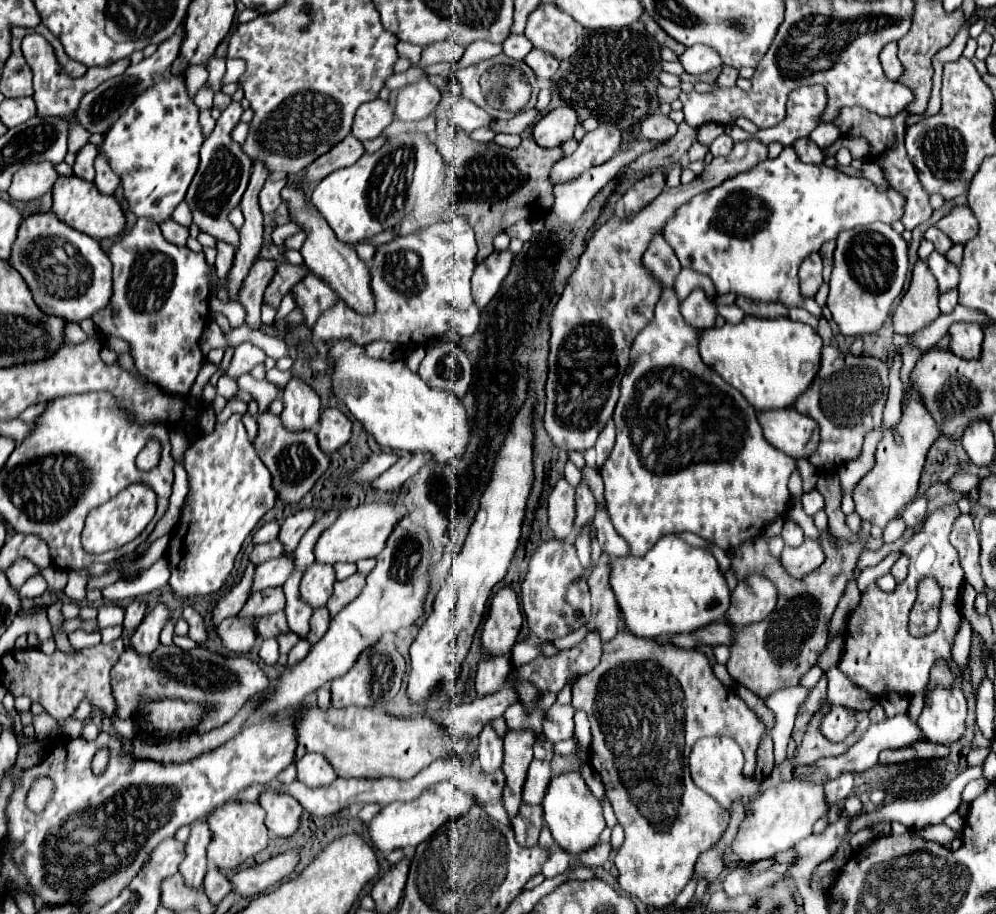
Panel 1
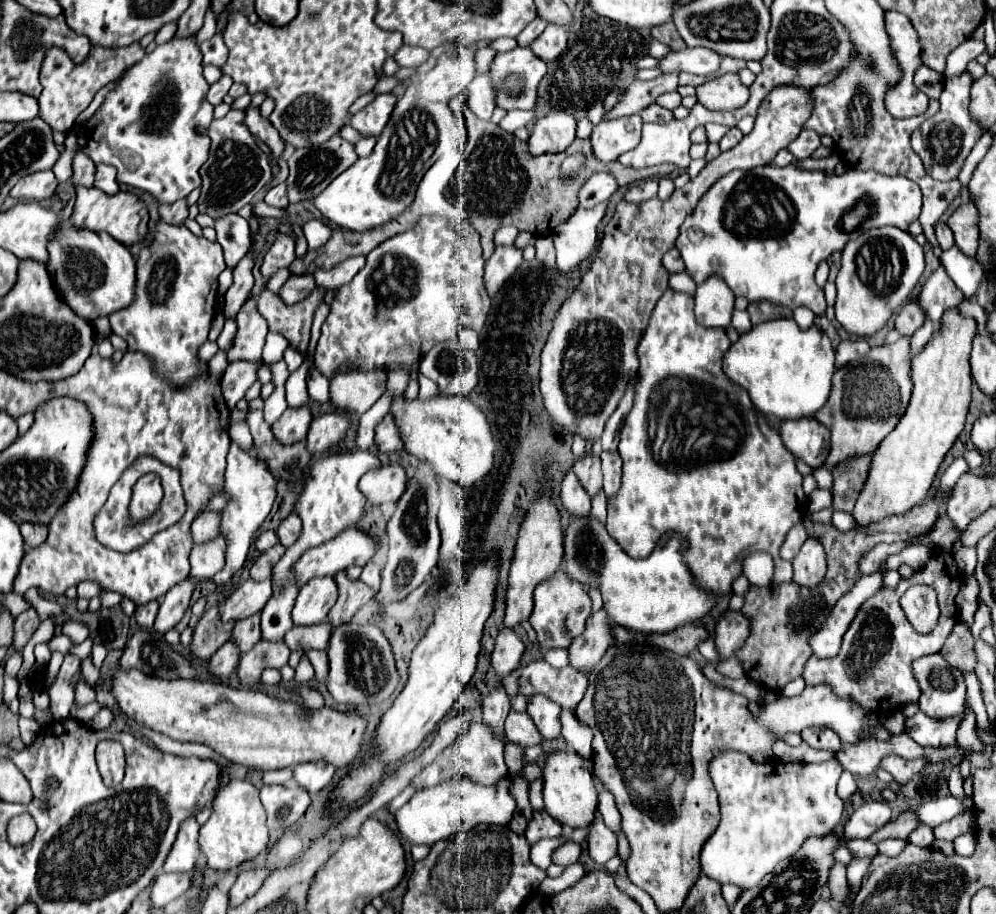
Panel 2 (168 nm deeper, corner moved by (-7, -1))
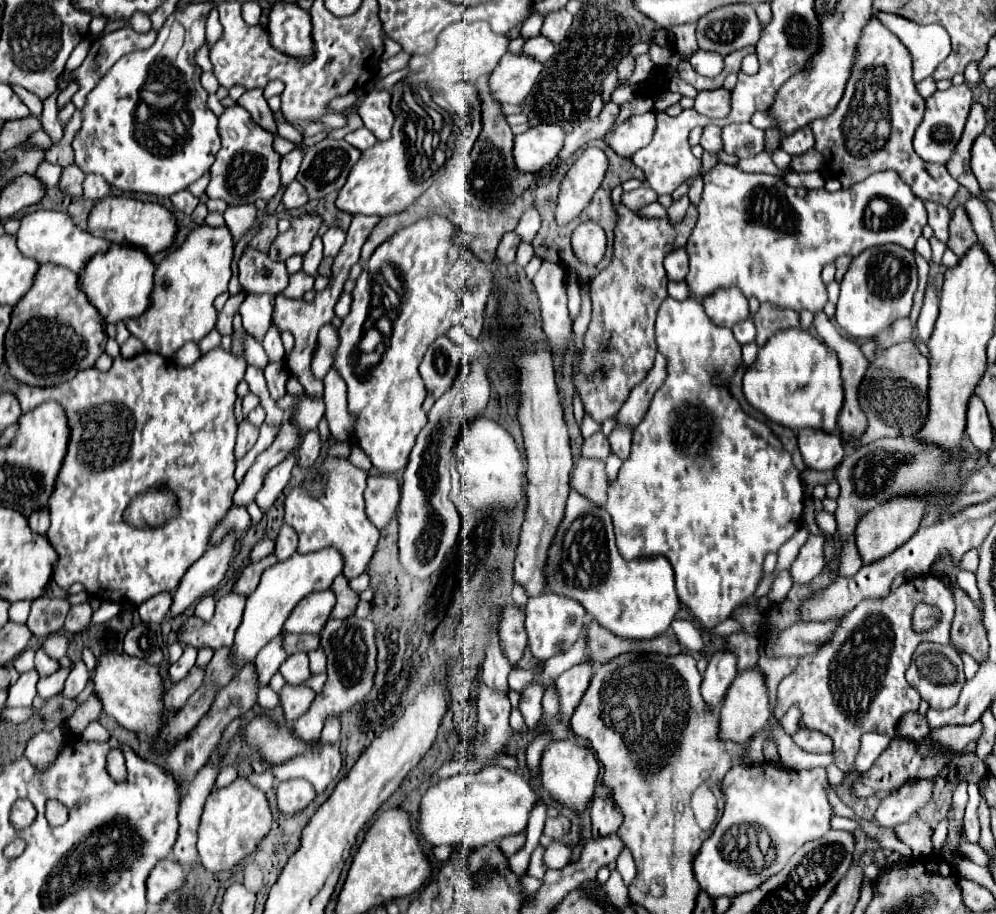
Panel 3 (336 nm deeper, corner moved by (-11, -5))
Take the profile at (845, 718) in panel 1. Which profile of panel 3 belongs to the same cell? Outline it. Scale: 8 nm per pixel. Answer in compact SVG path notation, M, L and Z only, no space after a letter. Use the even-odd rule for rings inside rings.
M801 728L799 732L793 734L793 740L807 752L813 752L813 754L827 754L833 750L833 740L823 734L823 732L817 732L817 730L807 730L807 728Z

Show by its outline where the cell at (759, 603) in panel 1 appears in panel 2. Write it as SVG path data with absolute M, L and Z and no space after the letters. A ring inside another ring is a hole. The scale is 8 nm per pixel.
M725 612L715 626L715 650L719 660L735 656L749 636L749 622L741 612Z

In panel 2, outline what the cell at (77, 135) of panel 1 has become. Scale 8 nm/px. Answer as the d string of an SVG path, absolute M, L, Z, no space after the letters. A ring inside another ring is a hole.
M131 44L127 48L91 46L91 52L87 54L87 60L83 64L75 64L75 62L69 60L69 56L63 50L51 48L47 52L47 58L45 58L43 68L41 68L43 92L39 96L39 108L41 108L39 118L43 118L53 130L59 130L59 132L65 134L75 124L75 118L79 116L79 112L85 110L91 104L93 96L103 86L107 86L109 82L119 78L123 68L139 62L143 56L145 56L145 50L141 48L141 44Z

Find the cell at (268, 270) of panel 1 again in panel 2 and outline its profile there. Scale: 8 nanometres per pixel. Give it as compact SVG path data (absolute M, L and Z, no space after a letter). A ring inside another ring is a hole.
M277 232L273 246L267 250L267 254L263 258L261 274L265 278L271 278L279 268L285 268L295 260L295 240L297 240L295 234Z

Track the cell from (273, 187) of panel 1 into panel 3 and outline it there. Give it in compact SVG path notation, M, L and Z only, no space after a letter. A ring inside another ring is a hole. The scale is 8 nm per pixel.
M293 180L293 182L287 186L281 202L283 202L283 206L285 206L287 210L299 208L299 206L307 204L307 192L305 192L305 188L303 188L297 180Z

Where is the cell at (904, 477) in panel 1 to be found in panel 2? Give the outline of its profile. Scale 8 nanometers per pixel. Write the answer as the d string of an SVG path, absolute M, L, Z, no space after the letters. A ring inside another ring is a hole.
M957 306L949 308L941 316L937 334L913 358L911 402L891 436L879 444L873 456L869 478L851 512L857 526L867 526L893 514L905 514L927 498L935 474L961 434L969 412L973 384L969 354L975 334L977 320L973 316L961 316Z

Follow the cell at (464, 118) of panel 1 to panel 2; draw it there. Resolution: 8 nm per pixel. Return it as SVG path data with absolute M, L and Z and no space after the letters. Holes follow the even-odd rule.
M481 74L469 84L467 96L469 96L471 112L477 114L481 120L491 120L495 108L495 90L491 86L489 74Z

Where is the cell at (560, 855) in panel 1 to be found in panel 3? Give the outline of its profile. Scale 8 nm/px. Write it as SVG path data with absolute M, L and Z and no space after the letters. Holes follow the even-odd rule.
M553 842L551 846L547 846L545 864L549 868L557 868L557 870L571 864L571 846L563 844L563 842Z

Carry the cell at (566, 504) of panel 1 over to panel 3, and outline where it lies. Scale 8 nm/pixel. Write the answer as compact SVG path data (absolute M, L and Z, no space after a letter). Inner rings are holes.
M581 458L571 474L571 488L591 500L595 506L603 508L607 502L607 476L605 464L599 460Z

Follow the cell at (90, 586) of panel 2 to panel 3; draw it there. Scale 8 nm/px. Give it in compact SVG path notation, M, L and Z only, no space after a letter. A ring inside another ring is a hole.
M37 598L32 601L27 626L33 636L45 638L63 628L63 620L69 614L71 604L65 598Z

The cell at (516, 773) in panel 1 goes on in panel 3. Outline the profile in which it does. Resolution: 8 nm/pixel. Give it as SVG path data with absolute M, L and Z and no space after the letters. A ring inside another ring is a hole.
M519 832L519 834L507 836L507 838L503 838L503 840L499 842L499 846L503 848L503 852L505 852L507 856L511 856L511 854L517 852L519 848L523 848L523 844L525 844L525 834L527 834L527 832Z

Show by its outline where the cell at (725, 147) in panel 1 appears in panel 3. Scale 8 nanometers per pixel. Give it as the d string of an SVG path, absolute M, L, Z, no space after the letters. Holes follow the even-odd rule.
M731 124L723 128L723 150L737 158L749 158L763 152L765 132L751 124Z

